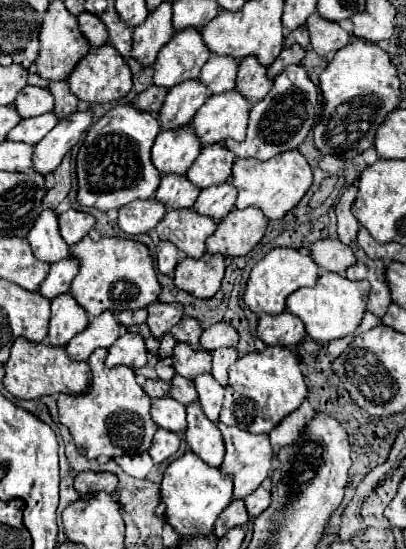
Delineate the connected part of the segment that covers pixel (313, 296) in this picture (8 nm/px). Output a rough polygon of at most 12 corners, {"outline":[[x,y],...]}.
{"outline":[[322,273],[286,309],[320,343],[352,335],[368,283]]}

